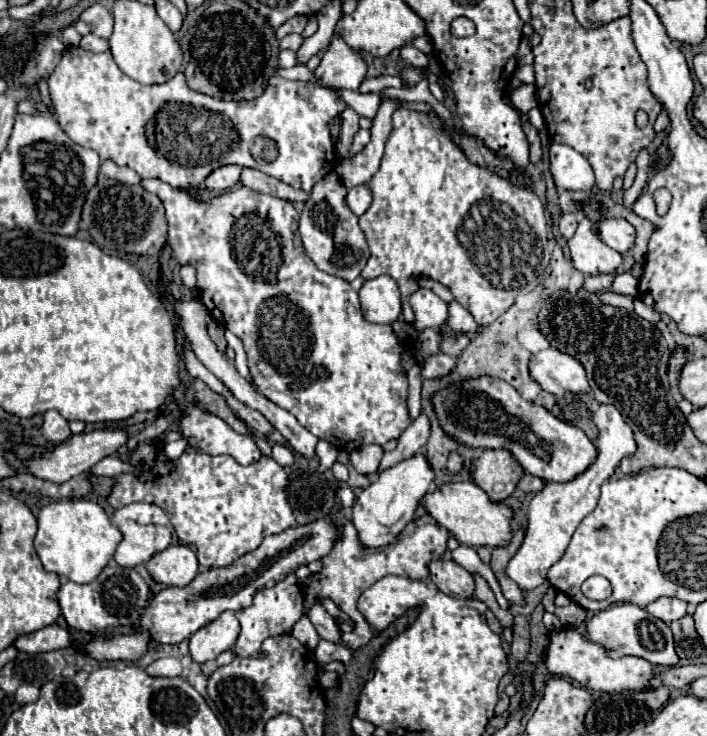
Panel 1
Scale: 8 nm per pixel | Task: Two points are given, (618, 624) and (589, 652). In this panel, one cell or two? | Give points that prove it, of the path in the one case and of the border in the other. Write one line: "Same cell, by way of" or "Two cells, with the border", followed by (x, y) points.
Two cells, with the border (586, 635), (590, 641), (601, 645), (601, 648), (605, 649), (606, 655), (609, 655), (611, 658), (623, 656), (641, 657), (655, 665)

